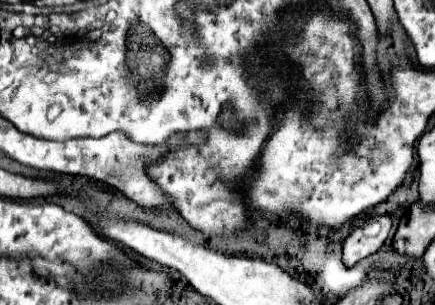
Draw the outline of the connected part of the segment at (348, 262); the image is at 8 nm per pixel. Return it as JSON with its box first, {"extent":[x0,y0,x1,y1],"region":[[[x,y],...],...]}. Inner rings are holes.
{"extent":[342,215,392,267],"region":[[[376,215],[368,219],[362,227],[356,227],[344,241],[342,261],[346,267],[354,267],[360,259],[376,253],[392,229],[392,219],[388,215]]]}

